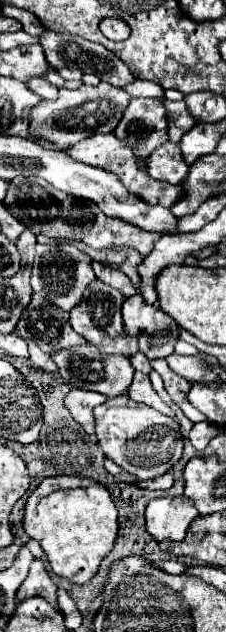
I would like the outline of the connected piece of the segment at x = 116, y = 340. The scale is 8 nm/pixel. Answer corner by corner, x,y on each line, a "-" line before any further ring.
95,280
89,290
85,290
83,300
71,310
71,326
77,334
81,334
87,342
97,346
101,352
107,354
123,354
131,356
137,352
137,338
129,338
123,332
121,326
121,304
123,304
123,294
109,284

